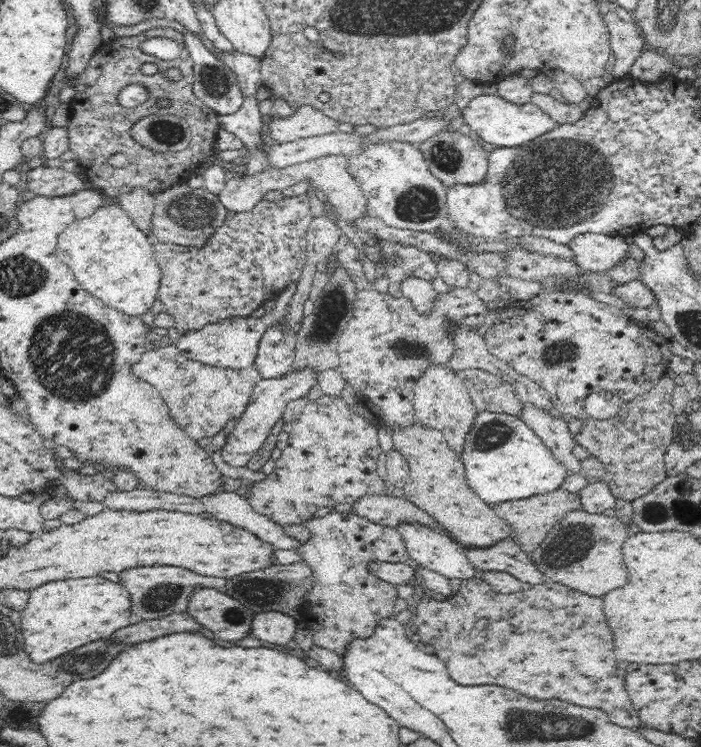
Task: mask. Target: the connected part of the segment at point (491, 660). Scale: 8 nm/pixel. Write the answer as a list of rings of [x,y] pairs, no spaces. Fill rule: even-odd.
[[[480,576],[462,580],[456,584],[454,592],[456,606],[462,612],[462,634],[458,634],[458,638],[466,638],[466,662],[474,658],[474,678],[462,678],[462,666],[446,666],[452,680],[464,686],[496,684],[538,700],[556,698],[576,706],[602,709],[614,724],[624,728],[637,730],[646,726],[633,707],[625,679],[616,675],[618,662],[612,650],[612,630],[602,610],[602,598],[586,596],[553,581],[532,585],[527,591],[503,595],[494,591]]]

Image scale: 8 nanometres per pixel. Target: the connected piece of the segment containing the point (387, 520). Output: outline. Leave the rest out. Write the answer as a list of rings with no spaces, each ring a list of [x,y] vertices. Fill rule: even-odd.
[[[389,493],[387,495],[366,494],[354,501],[349,512],[384,526],[395,528],[398,523],[412,521],[444,532],[431,516],[414,506],[406,496],[392,497]]]

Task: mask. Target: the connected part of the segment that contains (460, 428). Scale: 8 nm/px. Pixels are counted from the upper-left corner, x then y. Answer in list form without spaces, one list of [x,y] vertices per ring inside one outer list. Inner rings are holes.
[[[432,364],[418,380],[415,386],[415,409],[418,420],[426,429],[444,430],[448,436],[448,444],[456,452],[464,452],[466,436],[472,428],[480,412],[471,402],[470,393],[466,390],[464,381],[460,380],[458,371],[452,365]]]

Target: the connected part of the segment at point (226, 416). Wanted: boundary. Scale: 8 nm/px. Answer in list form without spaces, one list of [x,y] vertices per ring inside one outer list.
[[[172,345],[144,352],[137,364],[132,366],[132,373],[158,390],[169,407],[172,419],[181,430],[188,434],[190,439],[194,439],[196,442],[202,438],[212,439],[226,427],[228,422],[240,421],[248,407],[254,388],[254,385],[248,382],[239,370],[194,362]]]

